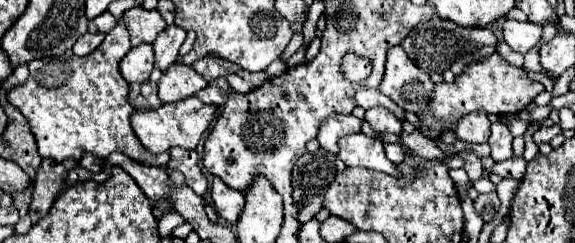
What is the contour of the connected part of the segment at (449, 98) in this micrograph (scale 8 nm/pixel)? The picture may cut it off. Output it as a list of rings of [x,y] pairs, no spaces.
[[[494,53],[474,65],[468,65],[464,69],[464,73],[458,75],[452,85],[448,85],[448,83],[436,85],[434,101],[430,101],[430,109],[426,109],[426,113],[422,113],[422,117],[420,117],[420,121],[424,125],[424,135],[434,139],[444,129],[452,129],[454,121],[458,121],[462,115],[478,111],[478,109],[484,109],[494,115],[520,113],[542,91],[544,91],[544,85],[530,79],[524,67],[514,67],[508,61],[504,61],[498,53]]]

